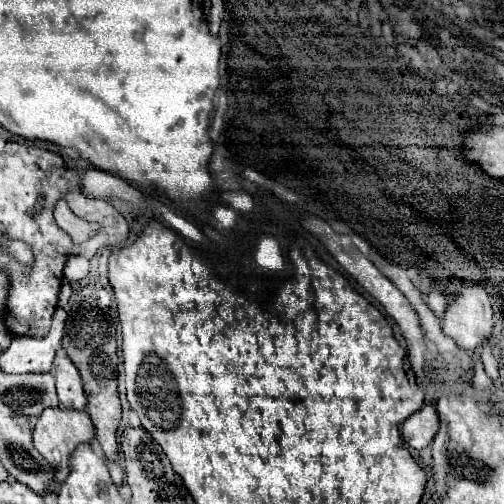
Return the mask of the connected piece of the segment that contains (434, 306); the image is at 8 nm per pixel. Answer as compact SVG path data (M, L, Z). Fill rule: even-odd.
M436 280L432 282L430 294L428 294L428 306L430 306L430 310L432 310L436 316L440 316L440 318L442 318L444 308L446 308L446 298L444 298L444 292L442 292L442 288L438 286L438 282L436 282Z

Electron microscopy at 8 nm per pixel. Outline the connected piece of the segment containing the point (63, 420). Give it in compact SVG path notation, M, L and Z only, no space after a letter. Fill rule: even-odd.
M48 408L42 412L42 416L36 422L36 428L32 432L32 442L34 448L46 458L46 462L56 470L54 472L54 482L56 486L62 484L62 480L68 476L68 456L70 452L82 444L88 442L94 436L94 426L90 422L90 416L86 412L76 412L76 410L62 410L62 408Z

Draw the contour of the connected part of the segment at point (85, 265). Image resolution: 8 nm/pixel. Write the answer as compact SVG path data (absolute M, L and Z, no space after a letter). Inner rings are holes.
M70 256L64 268L64 280L74 286L78 282L82 282L86 276L90 274L90 260L82 258L82 256Z

